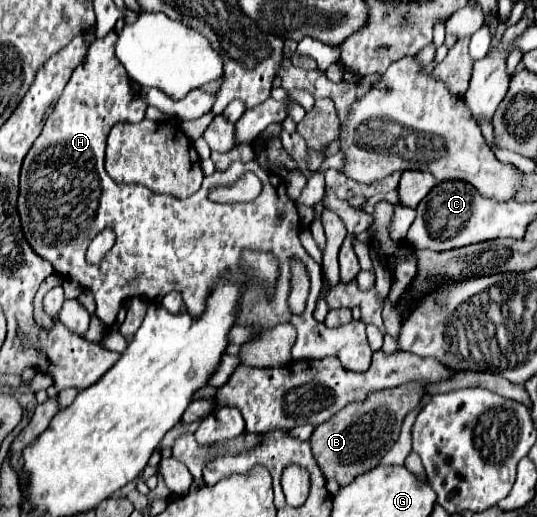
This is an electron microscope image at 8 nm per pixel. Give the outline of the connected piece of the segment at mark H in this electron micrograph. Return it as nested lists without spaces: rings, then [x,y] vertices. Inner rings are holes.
[[[109,32],[103,40],[91,42],[85,60],[73,70],[71,80],[67,82],[59,102],[55,104],[53,112],[49,114],[49,118],[43,126],[43,132],[33,142],[31,150],[27,152],[25,160],[23,160],[21,184],[19,184],[19,214],[21,214],[21,222],[23,222],[23,230],[27,234],[27,240],[31,242],[35,252],[39,252],[43,258],[47,258],[53,264],[57,274],[79,282],[85,290],[91,290],[91,294],[97,302],[95,314],[103,320],[105,326],[111,326],[115,322],[121,302],[125,298],[145,296],[151,302],[155,302],[155,300],[161,302],[161,298],[165,294],[169,294],[171,290],[177,290],[183,294],[183,300],[185,300],[185,306],[187,306],[191,318],[201,318],[203,310],[207,308],[207,294],[211,294],[211,288],[219,282],[219,276],[227,274],[229,270],[231,272],[241,270],[239,262],[243,258],[243,250],[273,254],[279,262],[279,278],[277,278],[273,298],[267,296],[263,282],[257,282],[251,276],[247,276],[247,280],[241,280],[245,284],[241,284],[243,292],[241,292],[239,306],[237,306],[237,310],[239,310],[237,324],[253,328],[255,330],[253,342],[255,342],[255,340],[259,340],[259,336],[263,332],[271,330],[273,326],[277,326],[281,322],[289,322],[297,330],[297,340],[291,348],[291,360],[313,360],[313,358],[337,356],[347,370],[355,370],[355,372],[367,370],[371,364],[371,348],[369,348],[369,342],[365,336],[365,324],[361,320],[353,320],[351,324],[339,326],[339,328],[327,328],[325,322],[317,322],[313,318],[319,288],[323,286],[321,266],[307,254],[307,250],[303,248],[303,244],[299,240],[301,218],[297,214],[295,202],[285,194],[285,190],[283,190],[285,182],[279,176],[275,176],[267,170],[261,170],[253,160],[247,164],[235,162],[235,166],[231,166],[231,170],[205,176],[201,190],[197,190],[193,196],[189,196],[185,200],[155,194],[141,184],[117,184],[115,180],[109,178],[109,174],[105,172],[105,140],[107,140],[109,130],[117,122],[141,122],[145,116],[145,108],[147,108],[147,102],[137,100],[137,94],[131,92],[131,78],[127,78],[127,70],[123,70],[123,64],[115,58],[115,42],[117,42],[115,32]],[[245,172],[255,172],[259,176],[259,180],[263,182],[263,192],[253,202],[217,204],[217,202],[209,200],[211,188],[233,186]],[[105,228],[111,228],[115,232],[115,236],[117,236],[115,246],[107,252],[103,262],[87,264],[85,248],[91,244],[95,234]],[[295,248],[299,248],[299,258],[305,262],[309,276],[311,276],[311,292],[309,292],[307,308],[299,316],[291,314],[291,310],[287,308],[287,288],[289,288],[287,258],[295,252]]]

